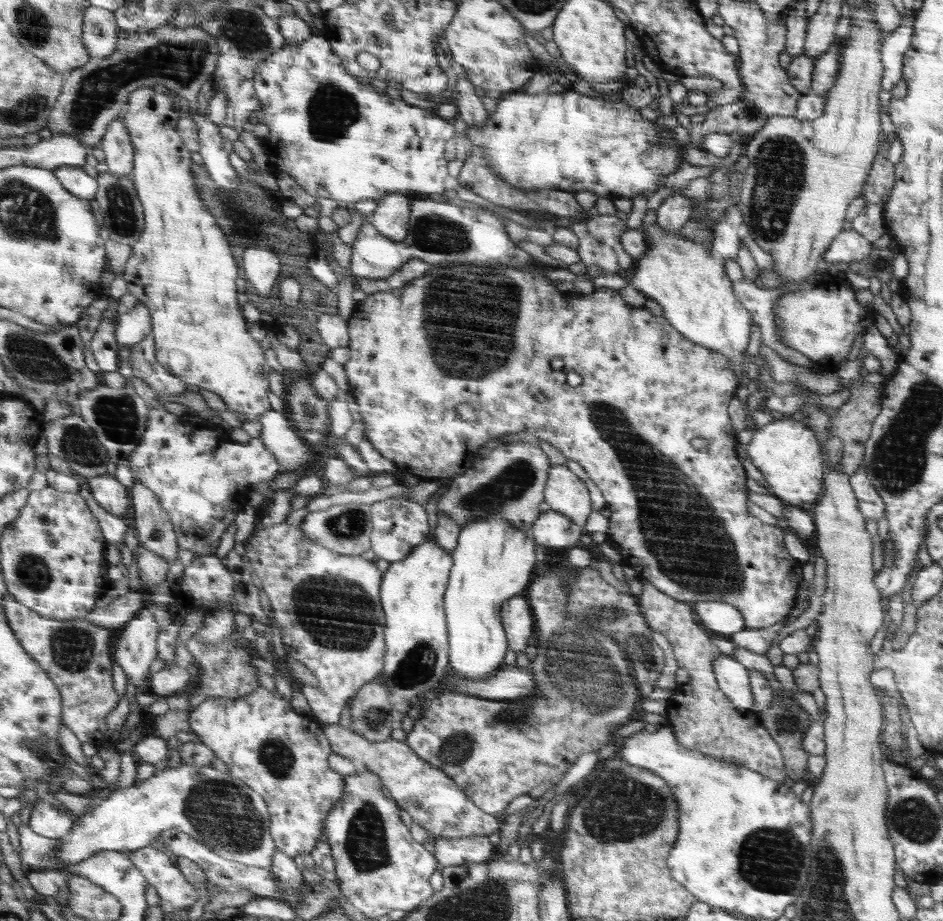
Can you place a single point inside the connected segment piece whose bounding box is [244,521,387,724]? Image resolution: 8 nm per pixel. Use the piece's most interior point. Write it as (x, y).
(327, 606)

